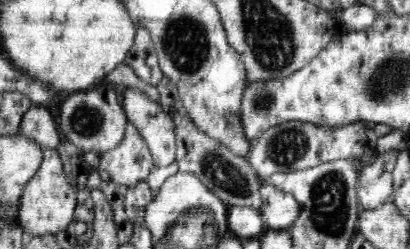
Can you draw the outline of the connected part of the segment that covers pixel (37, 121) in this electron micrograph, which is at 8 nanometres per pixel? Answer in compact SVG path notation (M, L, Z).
M48 105L29 108L21 121L18 134L32 139L43 149L55 149L63 141L57 128L57 120L53 119L53 111L49 111Z

